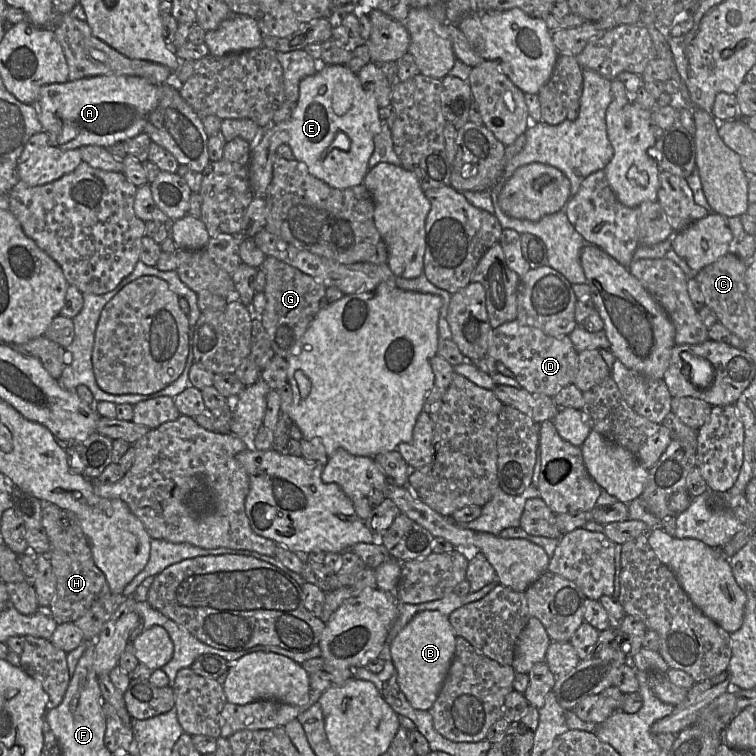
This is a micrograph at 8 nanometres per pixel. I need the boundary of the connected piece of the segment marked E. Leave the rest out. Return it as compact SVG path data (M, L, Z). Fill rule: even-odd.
M318 63L317 72L314 75L303 78L299 83L299 98L291 118L287 121L271 124L267 128L263 128L261 135L252 145L249 163L249 182L254 197L265 197L272 181L274 158L277 154L278 147L282 144L288 145L291 148L295 159L305 163L311 175L333 188L346 189L363 184L364 178L370 170L368 168L368 162L374 152L374 137L381 131L379 109L374 94L363 88L358 75L353 73L347 65L325 65ZM338 83L351 86L354 96L351 108L343 116L336 115L332 109L333 91ZM338 132L343 132L349 137L349 150L343 151L332 148L332 142Z

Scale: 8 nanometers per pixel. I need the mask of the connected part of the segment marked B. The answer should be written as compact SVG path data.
M422 611L391 642L397 682L412 707L429 711L433 706L454 658L456 637L449 617L439 611Z

